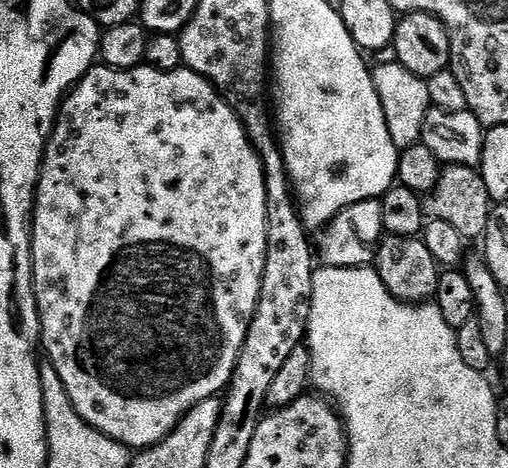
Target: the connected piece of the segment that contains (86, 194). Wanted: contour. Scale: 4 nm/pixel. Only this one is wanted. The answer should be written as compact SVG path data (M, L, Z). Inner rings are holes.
M95 64L74 85L73 90L62 100L62 107L58 109L58 119L54 122L54 131L46 141L46 154L42 157L42 172L38 175L38 188L34 204L34 221L30 236L30 247L34 257L34 291L38 301L38 315L42 321L42 336L40 339L41 349L46 350L45 357L56 368L76 412L86 421L89 426L96 428L101 434L107 434L109 438L115 438L121 446L137 452L147 450L149 446L155 446L160 440L164 440L178 427L178 421L200 404L200 400L208 400L221 395L229 387L230 378L236 368L236 360L242 351L242 345L246 339L246 333L250 327L250 321L260 300L260 288L264 276L264 264L266 263L266 173L262 170L260 156L250 143L246 129L236 116L233 108L227 104L225 98L218 93L204 76L200 76L194 70L157 70L145 64L132 68L131 70L117 70L111 66Z

